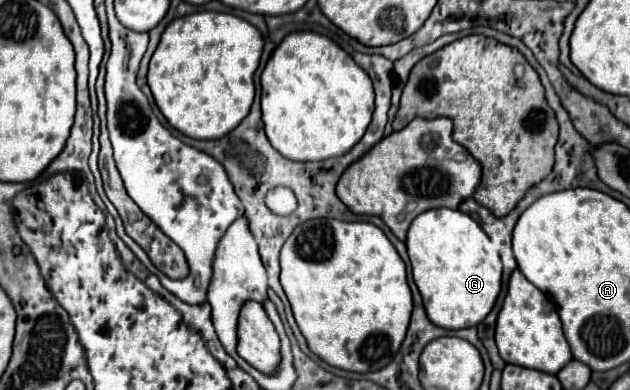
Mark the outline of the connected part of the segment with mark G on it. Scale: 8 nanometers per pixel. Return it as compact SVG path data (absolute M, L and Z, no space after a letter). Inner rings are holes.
M433 209L417 215L407 233L413 279L421 291L427 317L445 329L465 329L481 323L501 291L501 257L481 225L455 209Z

